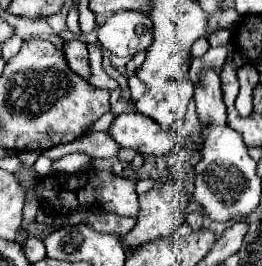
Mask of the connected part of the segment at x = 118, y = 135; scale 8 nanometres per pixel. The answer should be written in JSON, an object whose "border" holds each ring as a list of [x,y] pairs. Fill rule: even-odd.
{"border":[[[128,112],[128,114],[120,114],[114,118],[108,134],[126,148],[134,148],[136,152],[140,152],[142,156],[168,156],[176,146],[178,146],[178,132],[176,130],[168,130],[168,128],[160,128],[160,124],[156,124],[152,118],[140,114],[140,112]]]}

